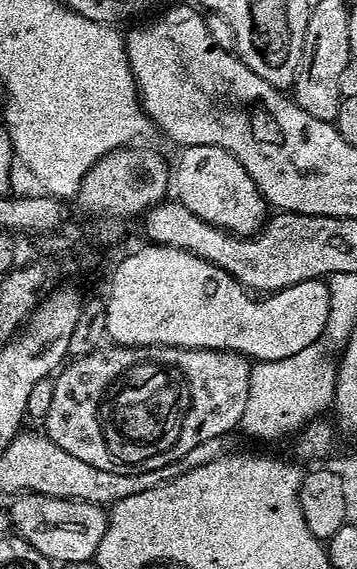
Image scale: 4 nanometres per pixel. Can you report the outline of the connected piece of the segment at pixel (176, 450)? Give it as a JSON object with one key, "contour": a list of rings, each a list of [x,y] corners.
{"contour":[[[217,349],[217,355],[225,356],[217,357],[217,361],[211,363],[213,365],[211,373],[215,373],[215,375],[193,375],[193,379],[186,386],[189,390],[189,400],[186,402],[183,414],[183,430],[180,431],[179,438],[175,444],[172,445],[168,452],[158,453],[149,459],[122,462],[122,472],[144,473],[145,471],[153,471],[166,465],[182,462],[183,456],[189,451],[193,451],[193,447],[197,447],[197,443],[205,443],[214,437],[226,438],[226,433],[240,424],[240,421],[237,420],[237,415],[232,415],[231,413],[233,407],[235,407],[236,387],[241,389],[241,395],[249,393],[251,385],[245,385],[245,383],[252,383],[253,369],[249,364],[248,358],[239,354],[233,354],[226,349]]]}

